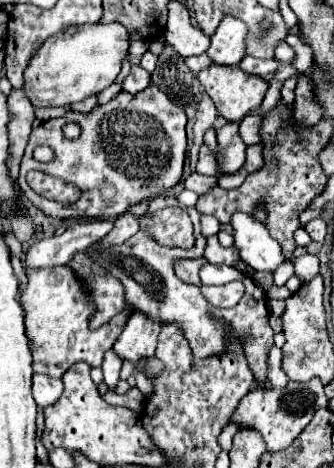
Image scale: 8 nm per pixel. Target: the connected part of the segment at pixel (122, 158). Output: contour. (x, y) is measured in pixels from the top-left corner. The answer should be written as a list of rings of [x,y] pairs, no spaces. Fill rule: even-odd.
[[[150,84],[140,94],[128,94],[122,90],[114,100],[104,106],[96,106],[88,114],[66,112],[62,118],[46,120],[38,128],[32,128],[20,164],[20,188],[36,208],[60,220],[114,218],[124,214],[142,198],[170,190],[182,178],[184,152],[186,112],[168,96],[164,96],[164,92],[160,92],[154,84]],[[66,122],[78,122],[82,126],[78,140],[66,140],[62,136],[62,126]],[[36,146],[50,146],[54,150],[54,158],[50,162],[36,162],[32,158],[32,150]],[[30,170],[40,170],[78,186],[82,190],[80,198],[72,204],[60,204],[42,198],[26,182],[26,174]]]

